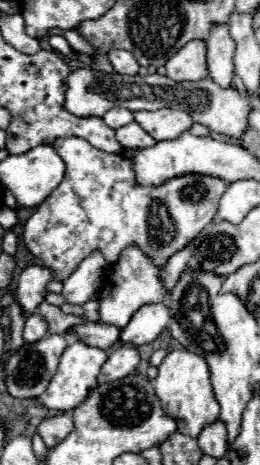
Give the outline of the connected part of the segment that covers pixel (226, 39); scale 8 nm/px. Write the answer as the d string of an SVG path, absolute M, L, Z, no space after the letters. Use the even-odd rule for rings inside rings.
M214 24L208 38L208 70L210 78L228 88L234 76L234 40L228 24Z

